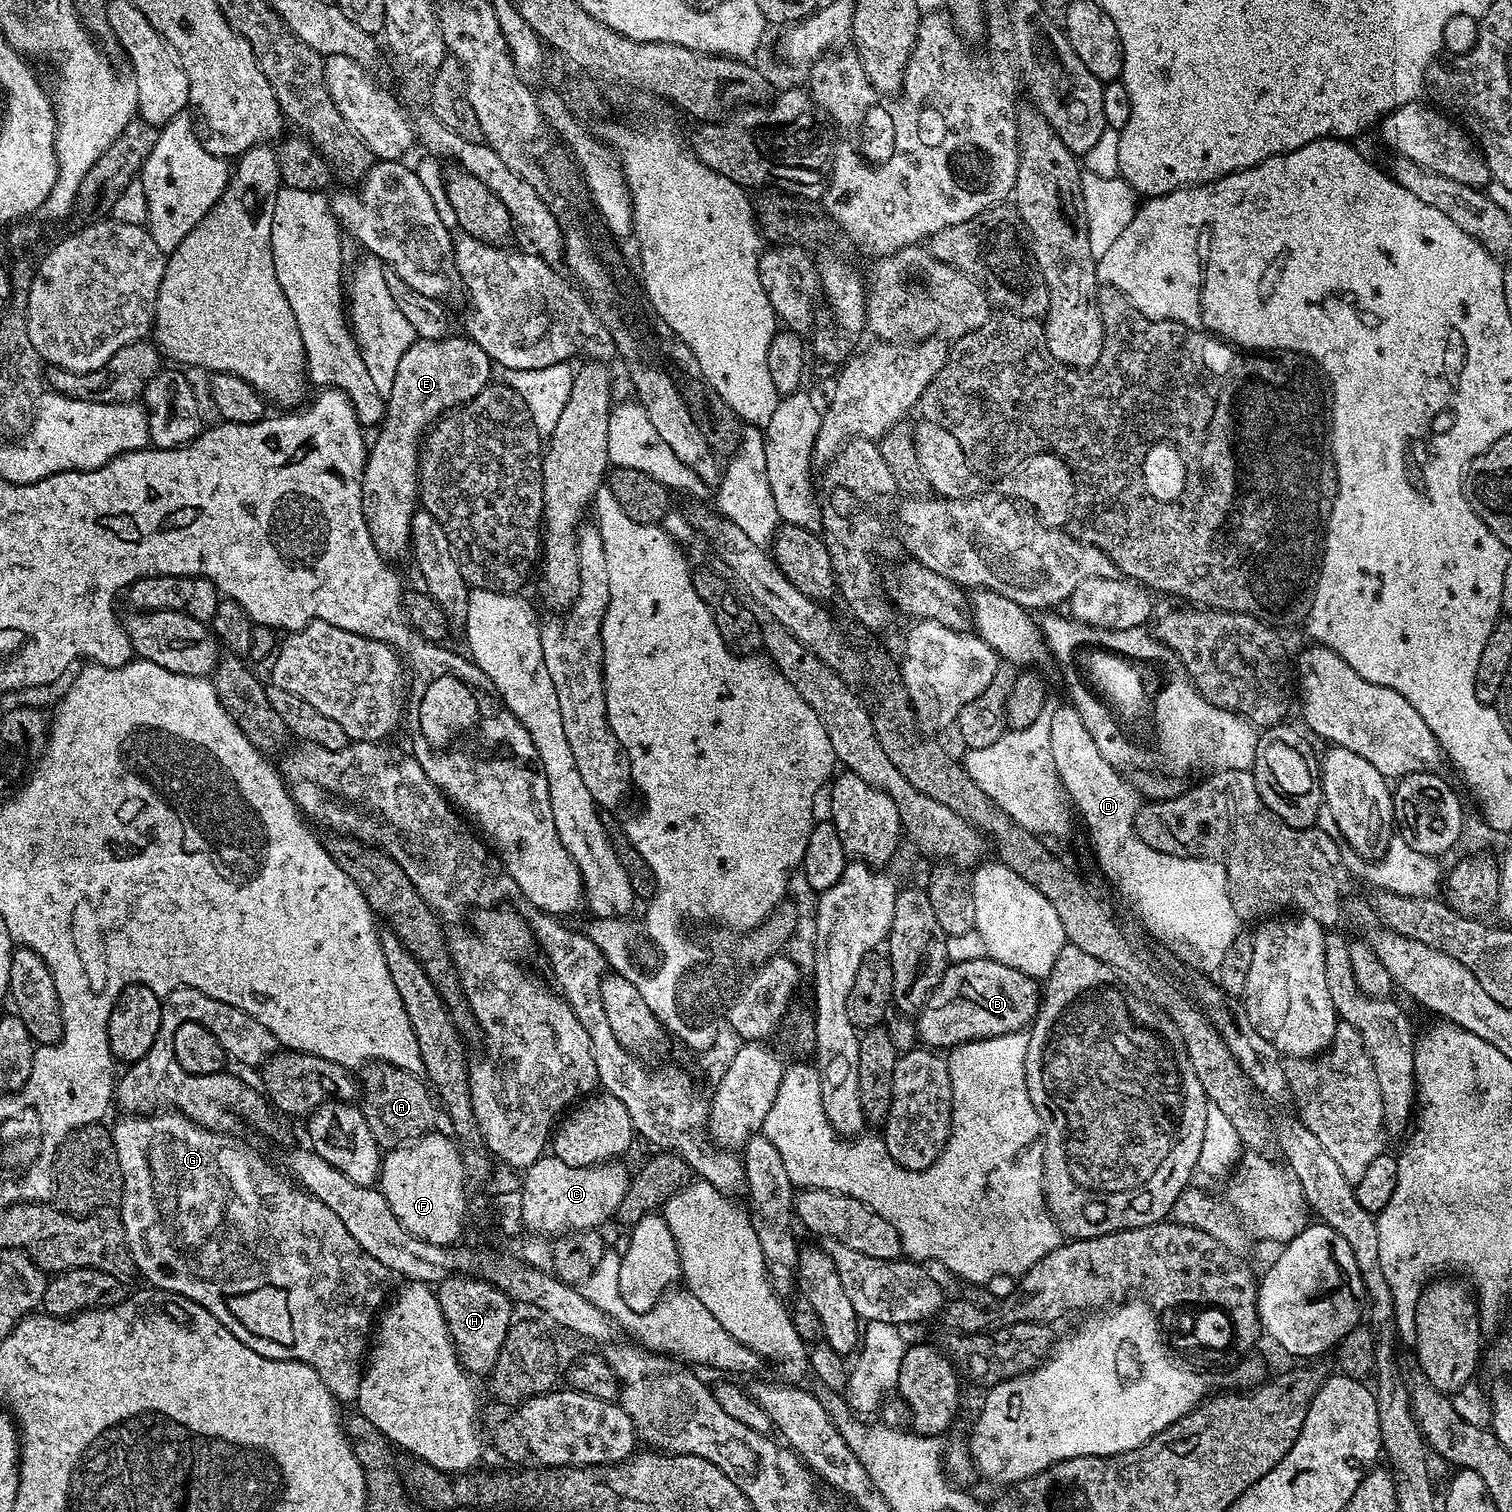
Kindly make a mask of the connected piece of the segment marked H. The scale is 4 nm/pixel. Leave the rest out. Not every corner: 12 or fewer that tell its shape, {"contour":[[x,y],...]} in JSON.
{"contour":[[453,1274],[436,1297],[460,1365],[494,1370],[514,1304],[487,1278]]}

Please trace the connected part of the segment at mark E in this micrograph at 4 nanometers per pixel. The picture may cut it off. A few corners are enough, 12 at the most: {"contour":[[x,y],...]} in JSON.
{"contour":[[471,338],[402,354],[364,462],[378,554],[412,547],[418,446],[494,365]]}

